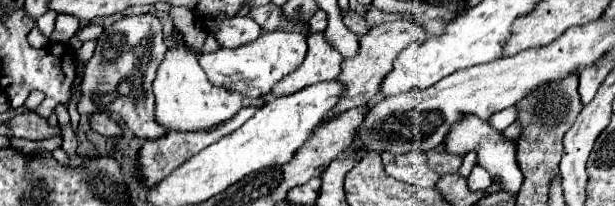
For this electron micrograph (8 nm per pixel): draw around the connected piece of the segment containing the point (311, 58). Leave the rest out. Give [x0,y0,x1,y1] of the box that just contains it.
[269,32,343,98]

